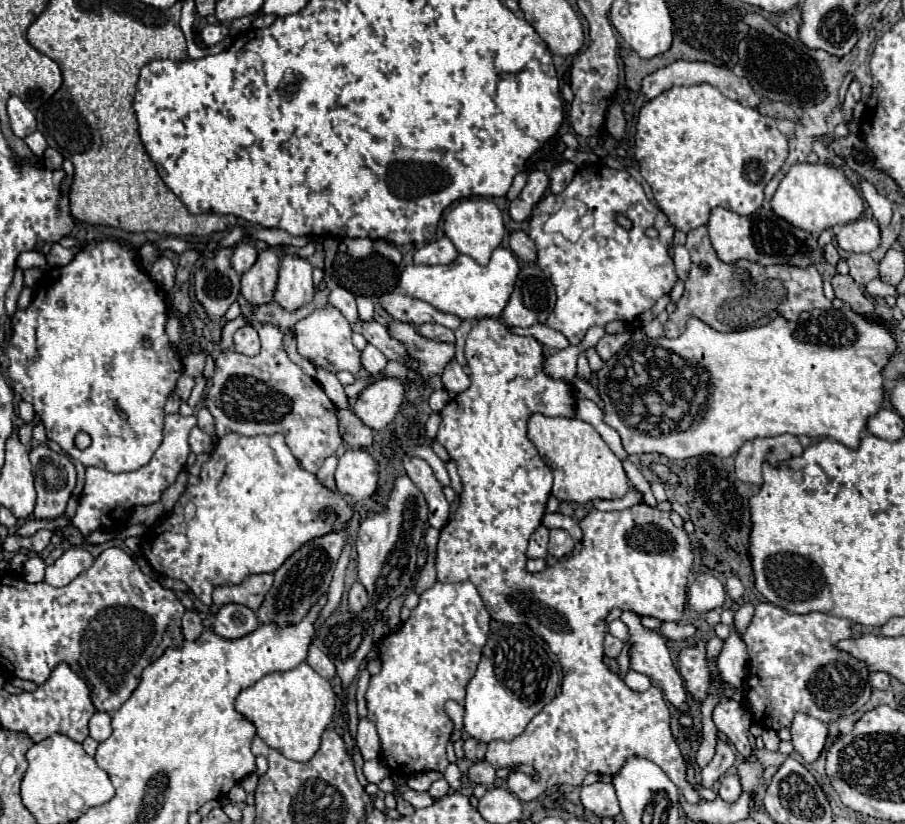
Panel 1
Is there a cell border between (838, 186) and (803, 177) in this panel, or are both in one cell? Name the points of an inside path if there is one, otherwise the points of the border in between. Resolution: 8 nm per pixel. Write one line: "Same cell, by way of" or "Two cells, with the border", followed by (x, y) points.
Same cell, by way of (821, 184)

